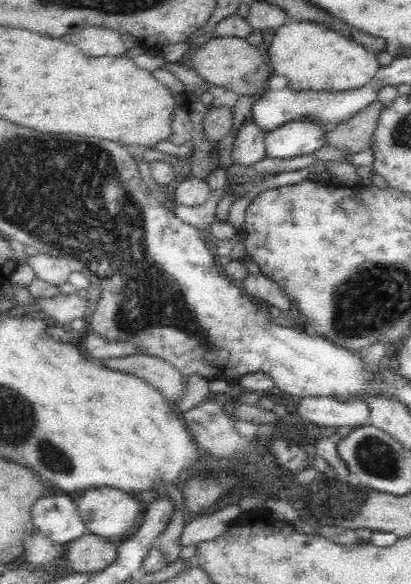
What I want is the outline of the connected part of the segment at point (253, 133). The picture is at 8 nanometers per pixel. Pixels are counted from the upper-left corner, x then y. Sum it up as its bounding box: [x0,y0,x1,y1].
[232,118,267,166]

